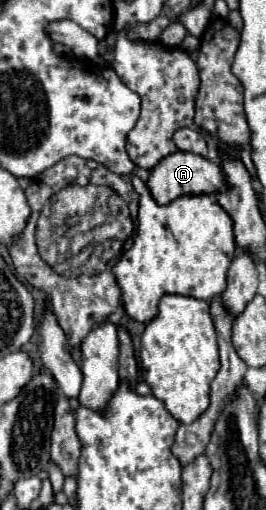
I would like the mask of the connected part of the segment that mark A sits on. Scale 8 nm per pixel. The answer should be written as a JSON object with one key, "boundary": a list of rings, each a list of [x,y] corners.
{"boundary":[[[176,151],[168,157],[164,157],[164,161],[160,161],[148,177],[148,189],[154,197],[154,201],[158,205],[166,205],[182,195],[210,195],[210,193],[222,193],[226,191],[226,177],[224,171],[218,163],[212,163],[206,157],[194,155],[194,153],[184,153],[184,151]]]}

